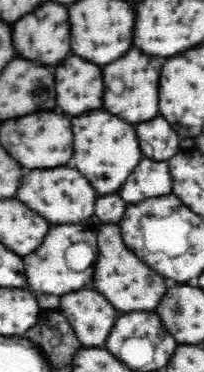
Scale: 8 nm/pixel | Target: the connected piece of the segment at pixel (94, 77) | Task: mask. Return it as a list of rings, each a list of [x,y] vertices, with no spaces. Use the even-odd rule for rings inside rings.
[[[69,56],[57,66],[57,104],[71,116],[103,106],[101,66]]]

